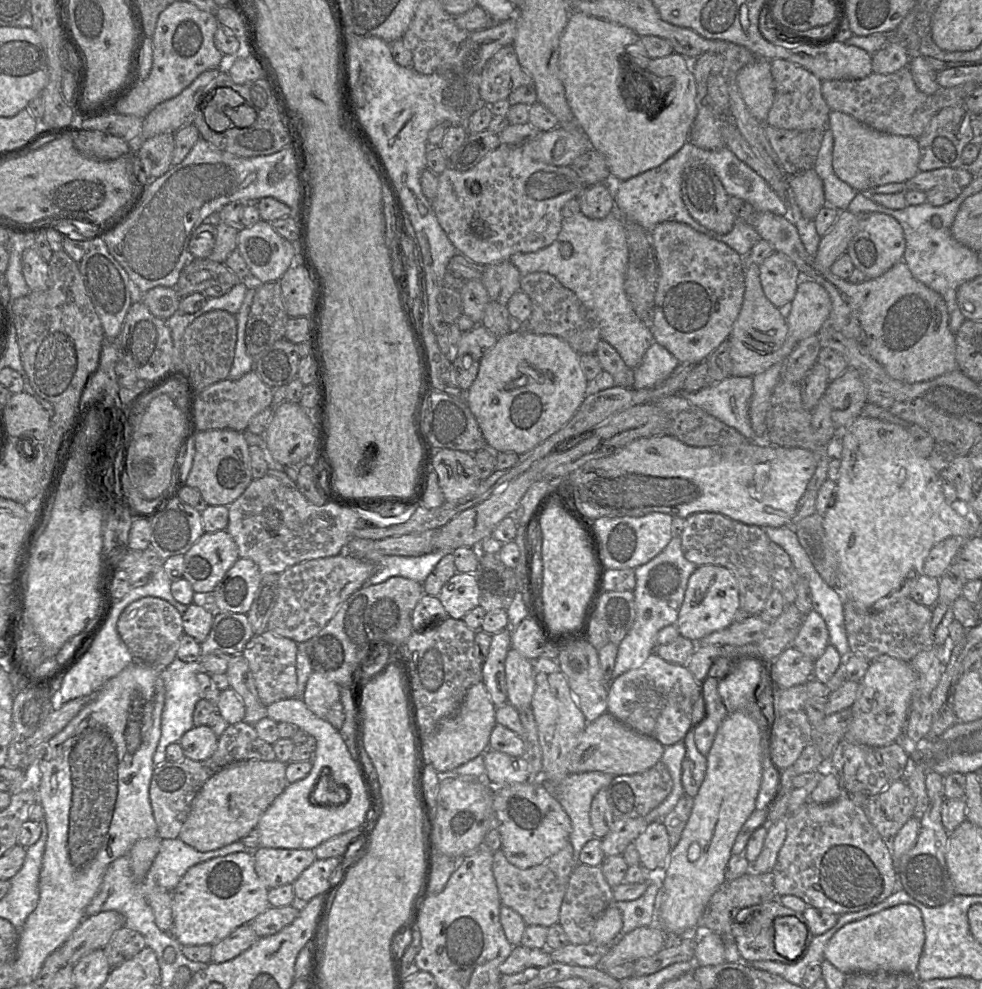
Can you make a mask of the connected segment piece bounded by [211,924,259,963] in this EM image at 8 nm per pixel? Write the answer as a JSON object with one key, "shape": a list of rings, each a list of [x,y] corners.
{"shape":[[[244,924],[212,946],[211,962],[223,963],[232,960],[249,949],[258,939],[259,936],[251,925]]]}

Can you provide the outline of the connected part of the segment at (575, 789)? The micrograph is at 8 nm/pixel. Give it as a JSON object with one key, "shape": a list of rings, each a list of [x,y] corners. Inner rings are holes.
{"shape":[[[600,771],[582,772],[569,774],[560,782],[553,782],[547,778],[540,778],[542,786],[562,805],[571,820],[570,843],[573,847],[574,868],[579,862],[581,850],[585,844],[594,837],[593,827],[590,820],[591,803],[596,793],[607,788],[613,778],[616,777],[609,773]]]}

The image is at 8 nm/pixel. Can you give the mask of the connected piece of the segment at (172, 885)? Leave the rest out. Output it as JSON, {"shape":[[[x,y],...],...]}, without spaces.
{"shape":[[[179,838],[162,839],[159,852],[153,860],[146,880],[155,881],[158,886],[171,892],[176,888],[188,869],[194,865],[239,852],[254,857],[256,850],[237,841],[216,850],[199,852]]]}

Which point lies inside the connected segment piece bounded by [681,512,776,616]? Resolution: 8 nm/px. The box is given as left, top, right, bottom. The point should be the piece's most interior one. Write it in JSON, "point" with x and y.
{"point":[708,538]}

